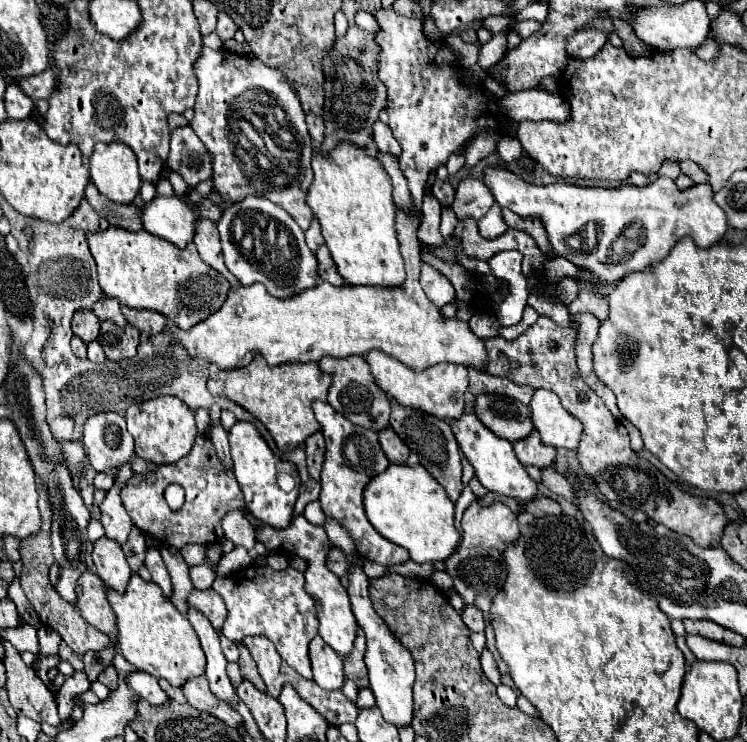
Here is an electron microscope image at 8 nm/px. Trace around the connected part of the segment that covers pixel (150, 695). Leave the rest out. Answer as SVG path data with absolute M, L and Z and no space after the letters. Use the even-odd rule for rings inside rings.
M132 672L126 676L126 682L130 684L130 688L134 688L134 692L138 692L150 704L158 706L158 704L164 704L168 700L168 694L158 686L158 680L150 674Z

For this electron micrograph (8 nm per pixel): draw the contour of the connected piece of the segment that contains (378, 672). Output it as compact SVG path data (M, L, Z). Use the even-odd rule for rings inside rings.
M352 566L350 568L350 586L348 586L348 594L350 594L350 602L352 602L352 610L354 616L358 620L358 624L362 626L364 634L366 634L366 668L368 668L368 678L370 678L370 688L376 696L376 706L380 708L384 720L390 720L396 726L402 724L410 724L412 720L412 684L414 684L414 662L410 652L392 636L392 632L388 630L386 624L382 624L380 616L374 612L372 602L368 598L368 578L362 572L360 566Z

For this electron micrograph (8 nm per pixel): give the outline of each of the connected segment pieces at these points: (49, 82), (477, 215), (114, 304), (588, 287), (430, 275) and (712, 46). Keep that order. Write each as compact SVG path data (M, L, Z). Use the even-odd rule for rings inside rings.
M50 68L46 72L38 74L38 76L30 76L30 78L20 80L20 88L32 100L48 98L50 92L54 90L54 84L56 84L56 76L54 76L54 72Z
M466 178L456 188L452 210L458 214L460 220L464 216L472 216L474 220L480 220L490 210L492 204L494 204L494 196L490 194L490 190L482 182L474 178Z
M102 296L94 306L92 306L94 314L98 316L98 320L112 320L116 324L126 324L122 312L120 312L120 304L118 300L114 298L108 298L108 296Z
M574 276L578 284L578 297L570 302L568 310L570 314L578 314L578 312L594 312L594 316L602 320L606 320L608 316L608 286L602 286L598 282L590 282L584 278Z
M422 264L422 274L420 274L420 284L428 296L428 300L436 306L442 308L444 304L450 304L456 298L454 286L446 276L442 276L438 270L434 270L428 264Z
M706 38L698 48L694 48L692 50L700 60L712 60L716 54L718 54L718 46L716 46L716 42L712 42L710 38Z

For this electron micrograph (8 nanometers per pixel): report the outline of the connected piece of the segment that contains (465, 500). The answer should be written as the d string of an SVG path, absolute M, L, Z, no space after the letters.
M466 485L455 504L454 524L461 535L463 534L463 530L461 528L461 520L463 513L474 500L476 500L476 497L472 493L469 486Z

